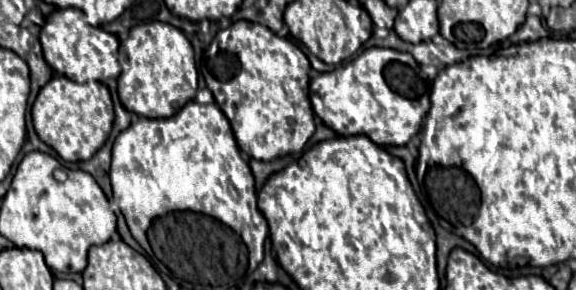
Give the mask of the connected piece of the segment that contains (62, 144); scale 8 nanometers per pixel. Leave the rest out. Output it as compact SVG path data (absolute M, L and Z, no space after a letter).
M54 76L44 90L40 90L32 106L32 122L42 142L52 146L58 156L66 162L88 160L106 142L115 113L108 88L98 81L91 80L80 84L66 78Z

